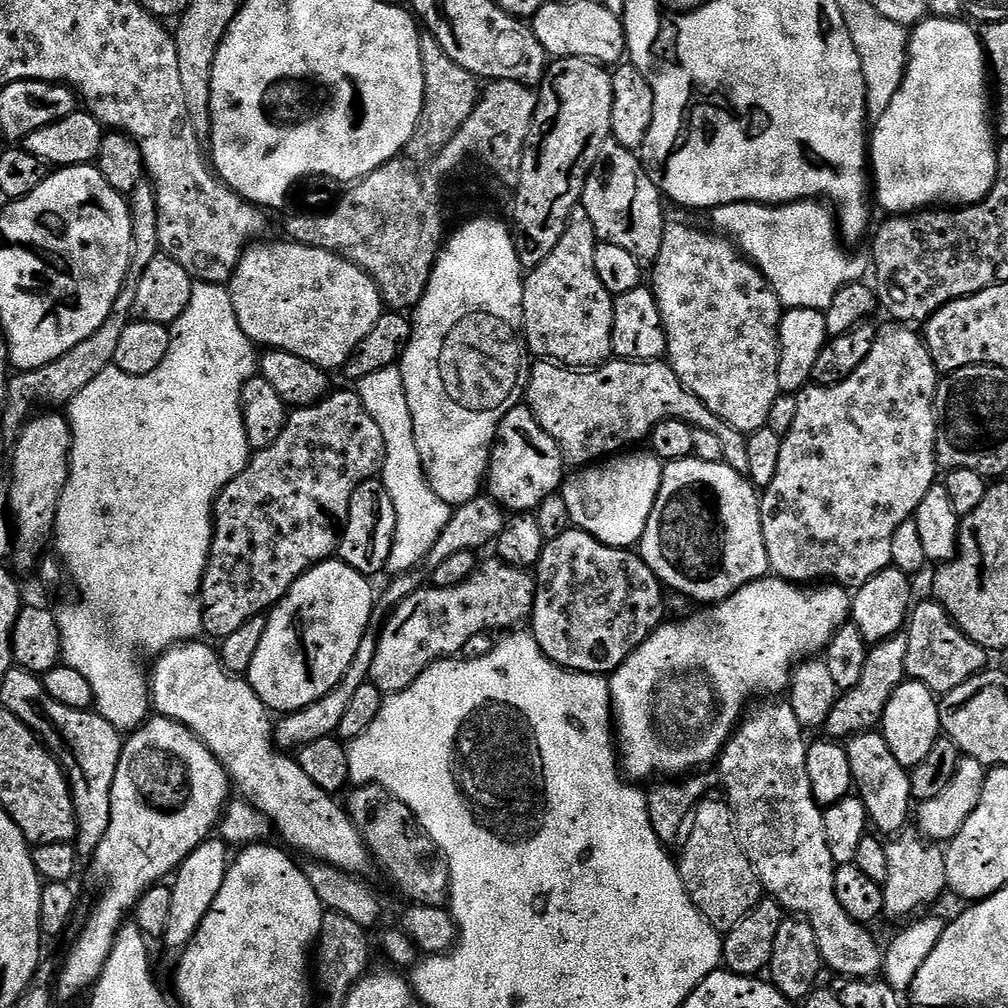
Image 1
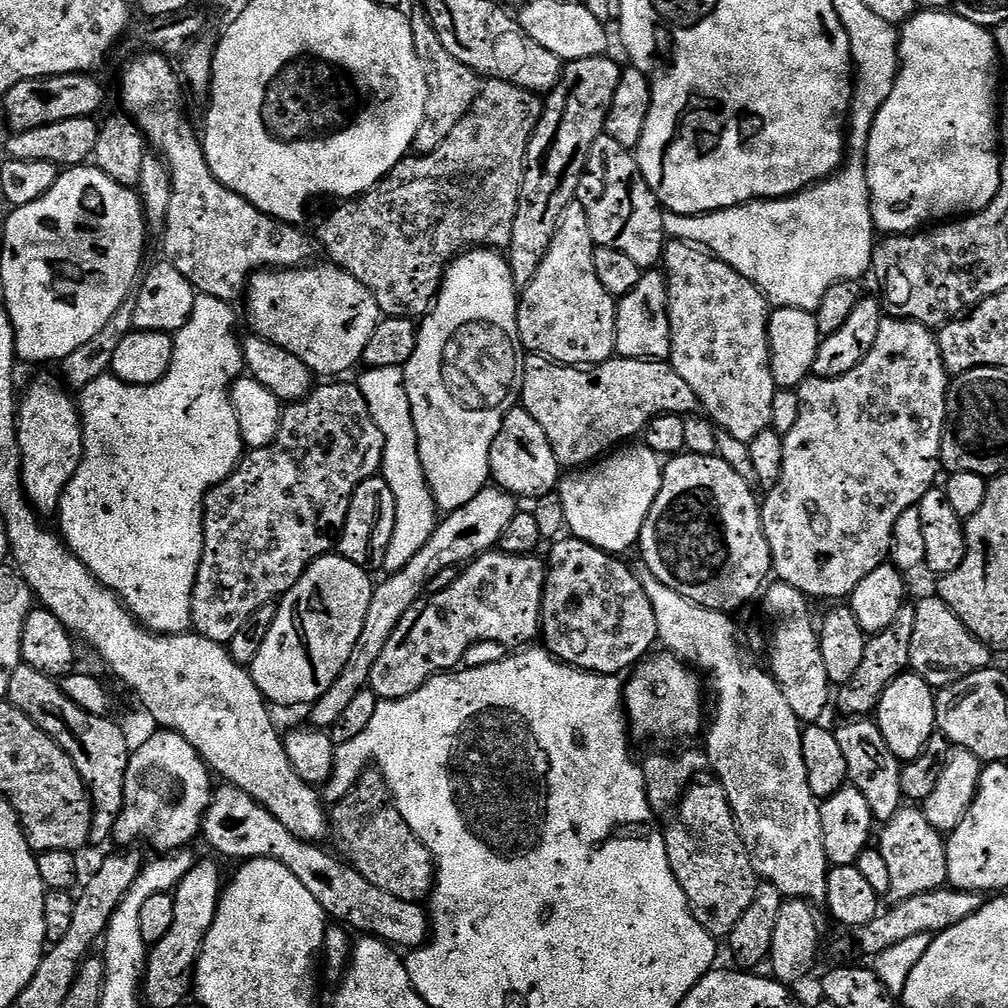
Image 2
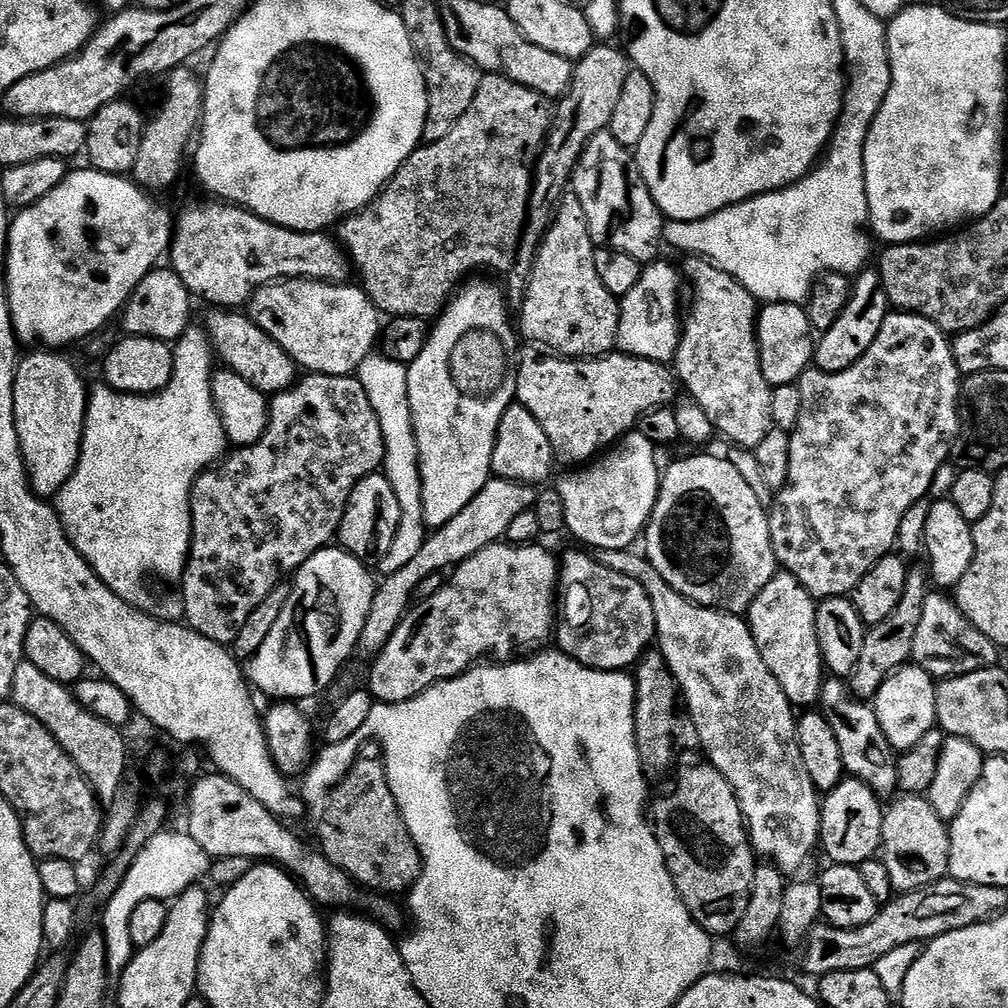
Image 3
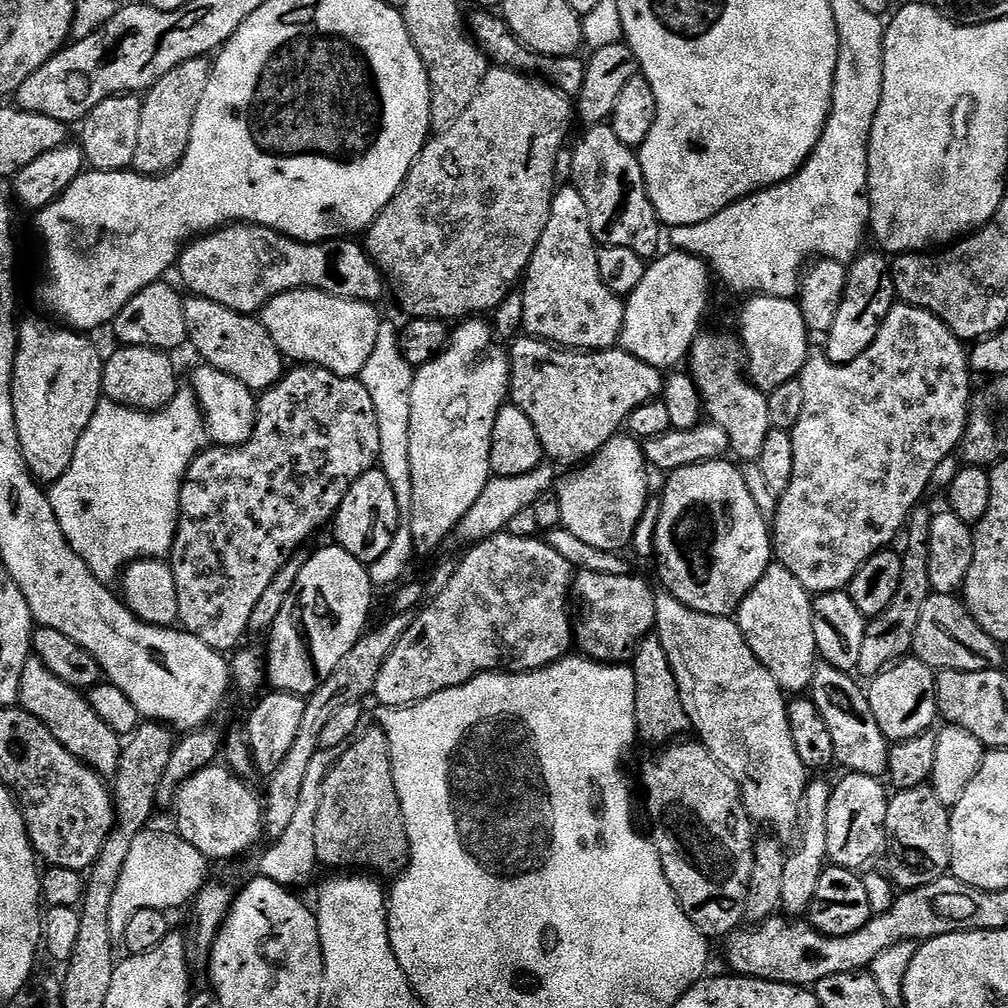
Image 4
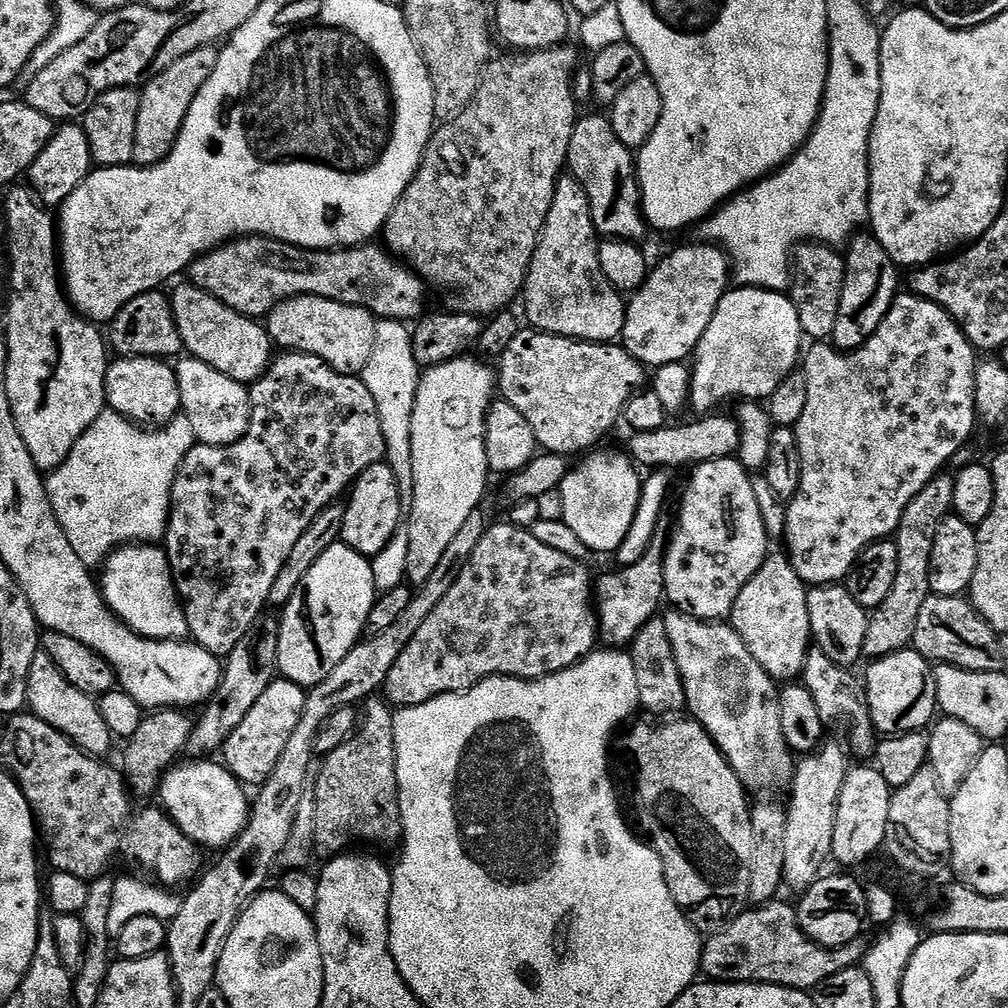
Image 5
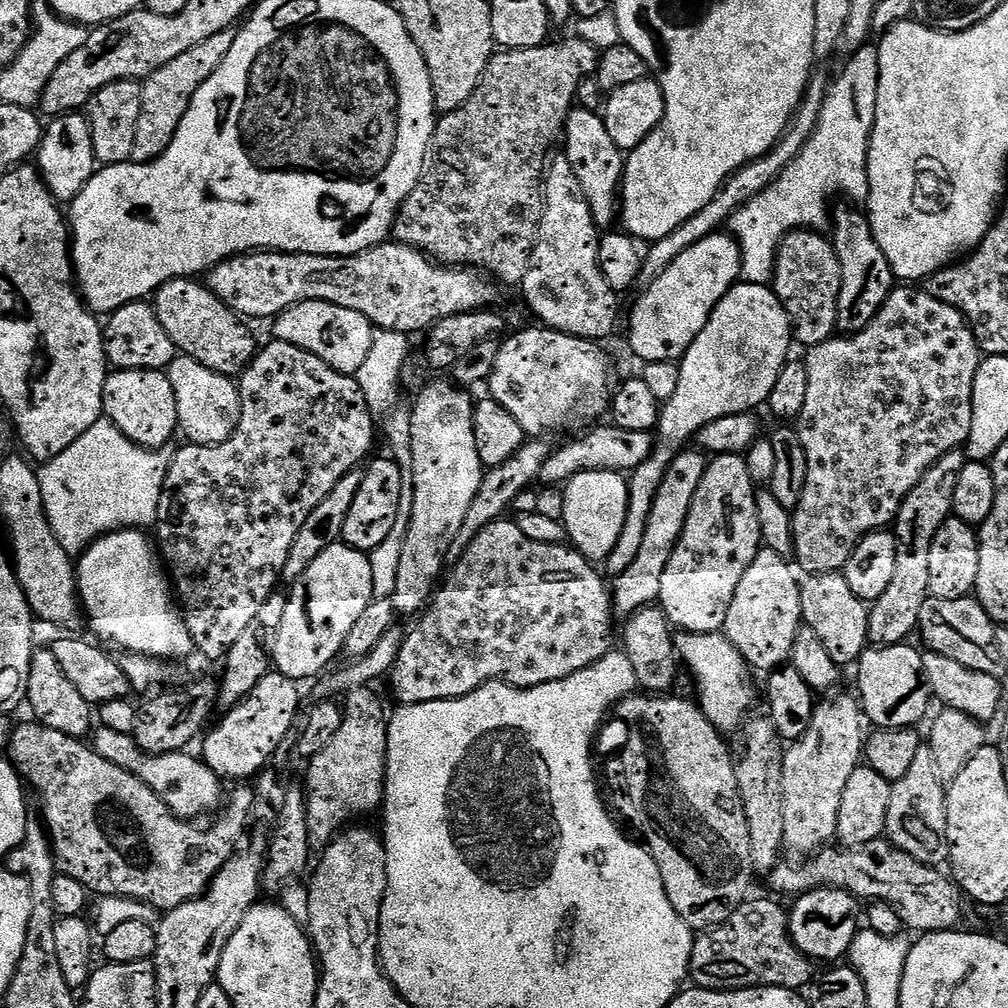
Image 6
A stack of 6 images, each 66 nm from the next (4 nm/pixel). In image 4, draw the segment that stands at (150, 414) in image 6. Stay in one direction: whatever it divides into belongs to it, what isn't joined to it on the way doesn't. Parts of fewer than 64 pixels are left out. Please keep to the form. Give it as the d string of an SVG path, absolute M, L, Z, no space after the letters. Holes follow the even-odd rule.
M120 346L117 352L107 353L104 360L103 395L115 404L139 408L141 412L157 412L176 396L176 364L167 351L146 346Z

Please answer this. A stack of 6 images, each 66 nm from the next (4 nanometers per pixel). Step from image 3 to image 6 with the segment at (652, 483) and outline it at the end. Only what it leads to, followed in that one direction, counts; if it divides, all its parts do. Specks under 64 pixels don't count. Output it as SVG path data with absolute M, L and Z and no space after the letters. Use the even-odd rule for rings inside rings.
M583 472L563 485L566 498L563 525L567 539L593 562L607 561L622 534L628 513L628 480L619 472Z

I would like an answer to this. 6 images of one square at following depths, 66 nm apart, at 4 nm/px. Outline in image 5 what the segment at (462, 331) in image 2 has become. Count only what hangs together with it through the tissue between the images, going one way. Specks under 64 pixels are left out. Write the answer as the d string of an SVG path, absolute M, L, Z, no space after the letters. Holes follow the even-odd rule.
M465 354L459 356L457 360L446 362L437 368L429 368L421 375L420 385L418 386L418 394L414 398L414 414L410 422L410 450L412 451L412 461L414 462L414 474L412 475L412 498L410 507L406 512L406 527L408 530L408 541L406 542L406 580L409 585L419 586L426 582L426 578L430 578L438 562L442 559L442 553L450 547L450 542L458 535L458 530L462 530L466 518L470 518L470 514L474 514L474 510L481 507L484 491L488 488L488 479L490 473L488 471L488 463L486 462L486 446L484 445L484 416L488 412L488 407L492 405L494 399L494 389L497 387L498 380L492 372L487 368L483 359L477 358L475 355Z

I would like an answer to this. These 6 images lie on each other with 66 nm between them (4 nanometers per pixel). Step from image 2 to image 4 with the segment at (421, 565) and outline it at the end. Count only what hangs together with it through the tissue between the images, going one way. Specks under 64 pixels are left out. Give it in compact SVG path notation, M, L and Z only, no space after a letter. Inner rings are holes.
M541 462L534 470L530 470L530 474L518 474L517 476L493 475L486 482L482 494L478 494L478 502L474 502L474 506L470 506L470 510L466 510L462 522L458 522L454 533L455 539L460 539L464 546L471 546L505 531L508 523L520 511L532 508L534 502L538 502L538 498L542 498L542 494L553 491L558 480L555 471L557 472L557 469L551 463Z

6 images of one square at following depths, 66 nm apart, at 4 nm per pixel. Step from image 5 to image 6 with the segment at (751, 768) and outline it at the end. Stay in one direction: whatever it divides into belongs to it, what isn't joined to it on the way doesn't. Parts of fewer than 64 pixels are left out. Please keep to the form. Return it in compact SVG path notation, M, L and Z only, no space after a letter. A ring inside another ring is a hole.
M681 631L676 636L676 651L687 671L689 668L696 679L696 688L700 691L698 703L709 722L719 728L721 733L735 733L756 704L756 684L752 681L754 672L745 662L744 655L729 642L723 631Z

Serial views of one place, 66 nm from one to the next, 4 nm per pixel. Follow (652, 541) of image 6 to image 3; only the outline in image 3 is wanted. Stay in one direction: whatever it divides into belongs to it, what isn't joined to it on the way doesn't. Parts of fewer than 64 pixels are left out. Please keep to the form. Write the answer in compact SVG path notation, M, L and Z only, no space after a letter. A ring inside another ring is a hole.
M568 552L559 561L560 582L558 585L558 615L554 644L559 651L565 652L571 660L578 661L587 668L596 668L600 672L623 672L631 669L636 661L653 647L656 639L656 623L654 622L654 606L652 599L634 582L634 578L626 578L626 574L618 574L618 570L610 570L610 566L602 566L599 558L587 556L589 553Z

